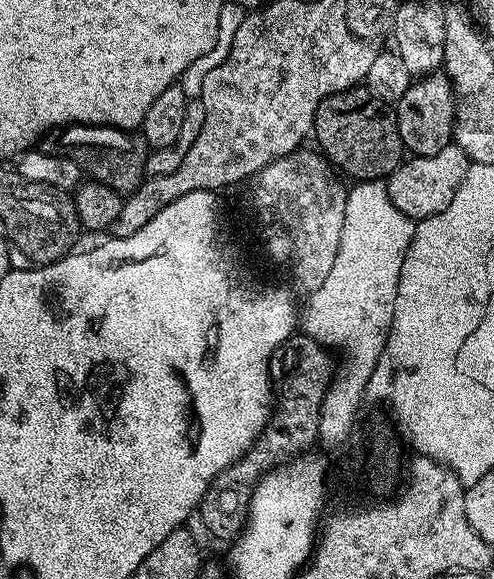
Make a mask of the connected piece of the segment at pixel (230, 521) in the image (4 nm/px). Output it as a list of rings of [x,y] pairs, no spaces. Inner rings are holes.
[[[303,332],[283,342],[270,356],[268,377],[272,379],[274,391],[274,413],[270,425],[235,464],[228,466],[212,481],[198,507],[198,519],[214,537],[235,540],[244,531],[248,505],[261,478],[277,465],[278,460],[317,445],[320,437],[318,424],[325,413],[328,387],[332,385],[334,377],[332,358],[333,351],[327,346],[319,346]]]

